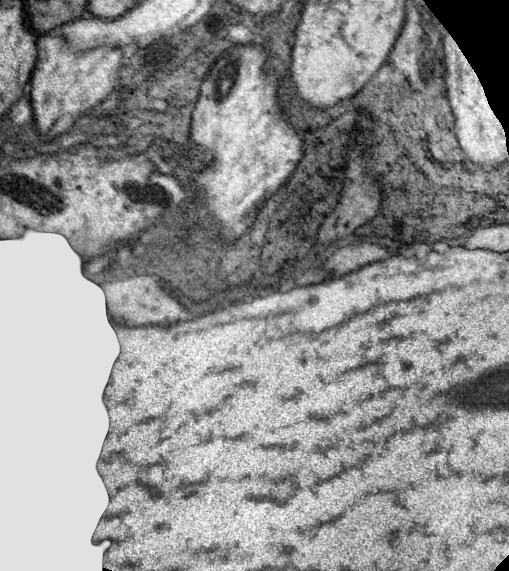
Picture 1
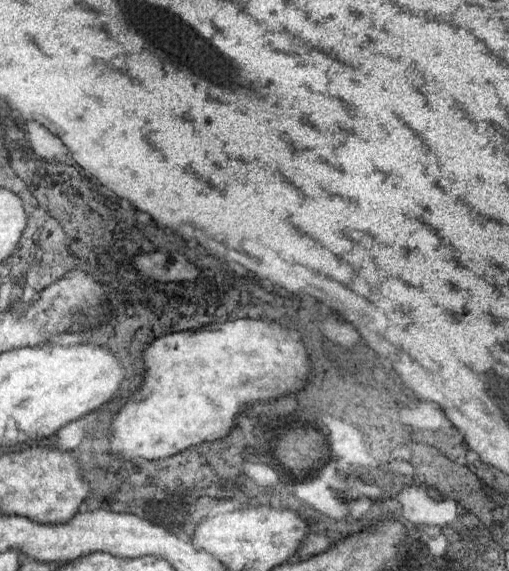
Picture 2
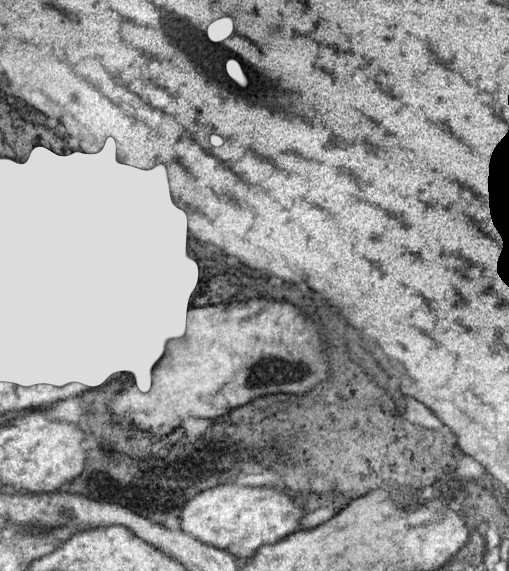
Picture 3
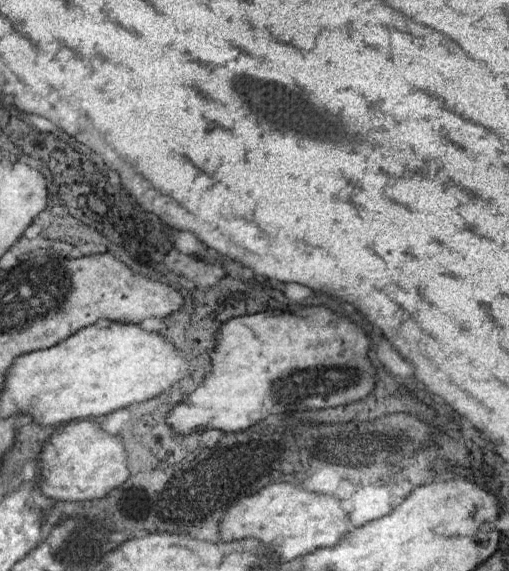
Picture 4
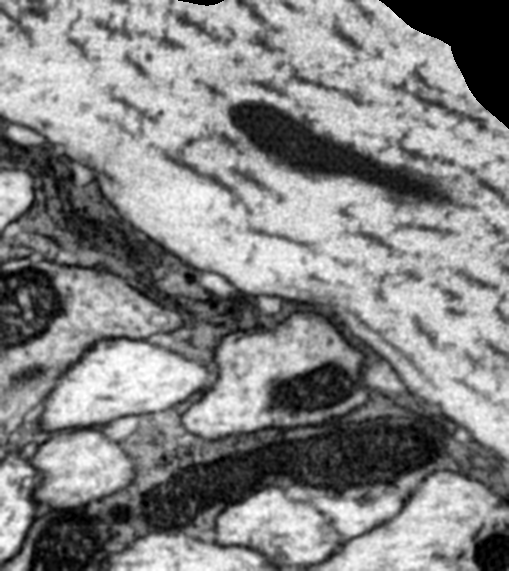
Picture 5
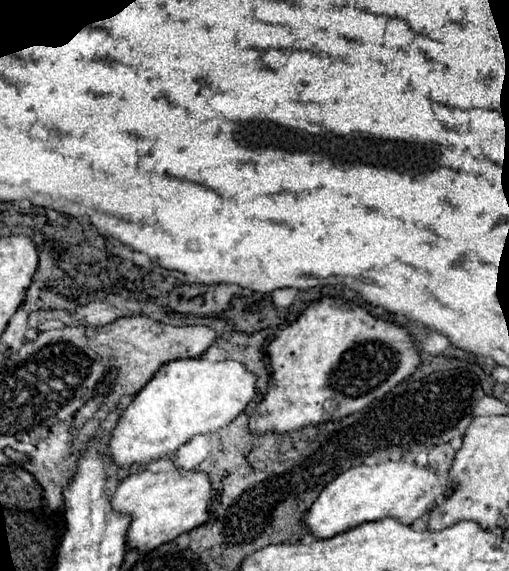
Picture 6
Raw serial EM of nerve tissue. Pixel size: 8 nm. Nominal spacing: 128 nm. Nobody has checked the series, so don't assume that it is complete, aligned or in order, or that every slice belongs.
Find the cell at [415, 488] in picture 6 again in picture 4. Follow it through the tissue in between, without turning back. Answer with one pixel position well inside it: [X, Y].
[291, 522]

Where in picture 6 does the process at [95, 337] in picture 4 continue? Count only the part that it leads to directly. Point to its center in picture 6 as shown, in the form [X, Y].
[186, 398]

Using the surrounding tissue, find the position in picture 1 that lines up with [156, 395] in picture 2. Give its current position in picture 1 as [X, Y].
[247, 138]

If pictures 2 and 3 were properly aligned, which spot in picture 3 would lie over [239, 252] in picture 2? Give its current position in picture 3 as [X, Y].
[222, 239]

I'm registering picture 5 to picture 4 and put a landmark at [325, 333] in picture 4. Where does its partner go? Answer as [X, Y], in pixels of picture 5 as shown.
[299, 344]

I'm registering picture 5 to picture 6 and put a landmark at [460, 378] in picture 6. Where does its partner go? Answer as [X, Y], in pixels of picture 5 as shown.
[426, 425]

